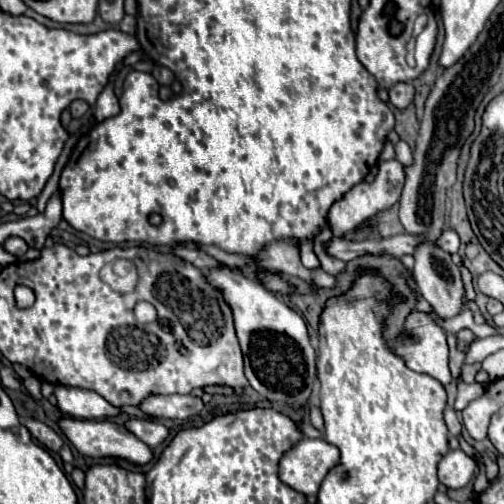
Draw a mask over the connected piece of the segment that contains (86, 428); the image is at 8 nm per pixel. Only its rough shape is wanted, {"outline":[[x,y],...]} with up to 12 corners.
{"outline":[[61,419],[87,457],[147,465],[151,447],[113,421]]}

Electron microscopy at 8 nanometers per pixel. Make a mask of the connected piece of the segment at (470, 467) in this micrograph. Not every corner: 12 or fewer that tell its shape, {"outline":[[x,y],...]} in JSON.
{"outline":[[461,449],[439,461],[439,481],[461,489],[471,481],[477,463]]}

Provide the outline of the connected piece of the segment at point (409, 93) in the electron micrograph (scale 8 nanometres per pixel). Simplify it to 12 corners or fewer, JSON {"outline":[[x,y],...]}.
{"outline":[[411,83],[389,89],[389,101],[401,109],[413,101]]}

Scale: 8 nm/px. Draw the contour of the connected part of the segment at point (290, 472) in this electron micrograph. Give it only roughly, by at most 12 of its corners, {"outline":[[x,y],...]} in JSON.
{"outline":[[303,437],[279,461],[279,479],[315,495],[339,449]]}

